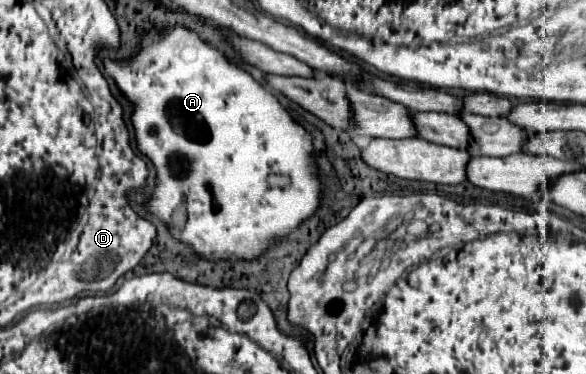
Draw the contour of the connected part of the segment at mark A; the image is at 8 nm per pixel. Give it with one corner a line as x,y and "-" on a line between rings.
153,28
151,32
143,35
141,52
135,58
124,61
105,60
105,68
107,68
107,74
117,82
119,90
133,102
133,106
135,106
133,126
135,126
138,149
143,154
147,154
157,168
159,180
157,180
155,196
149,202
149,210
153,214
157,214
171,228
171,234
177,240
187,242
197,254
201,254
209,260
223,260
223,258
229,258
231,254
235,254
237,258
245,258
245,260
257,258
257,256
261,256
261,252
265,252
269,246
273,246
275,238
287,236
289,232
293,232
299,226
299,222
303,222
307,216
311,216
317,210
321,186
319,186
319,180
315,178
315,164
313,164
313,156
311,156
313,154
311,136
285,112
285,108
277,102
277,98
265,86
255,82
245,70
227,62
227,58
221,52
207,46
203,40
197,38
197,34
193,34
185,28
167,31

